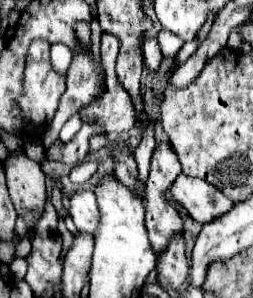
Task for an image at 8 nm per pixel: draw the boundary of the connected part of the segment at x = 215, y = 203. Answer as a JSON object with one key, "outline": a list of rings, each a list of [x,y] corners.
{"outline":[[[183,173],[177,177],[177,181],[173,183],[173,189],[169,193],[201,225],[227,213],[235,205],[233,199],[225,197],[217,187],[213,187],[207,181],[201,181],[197,177],[187,177]]]}

